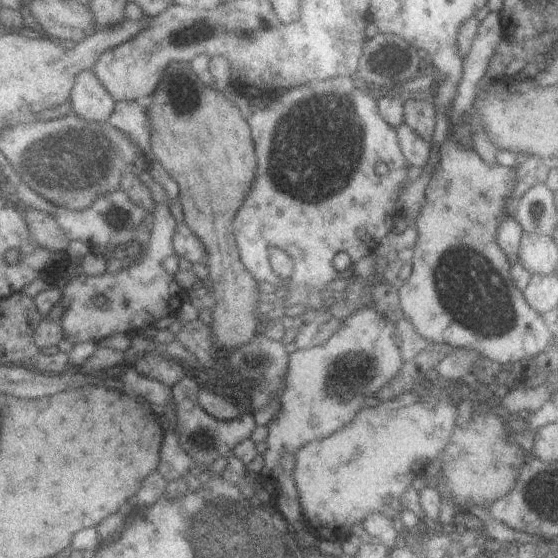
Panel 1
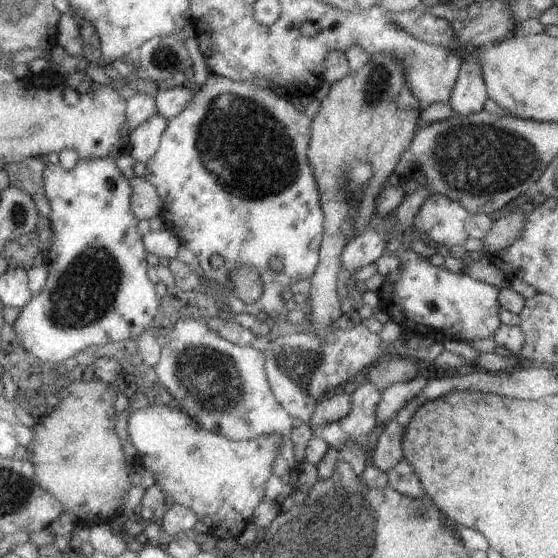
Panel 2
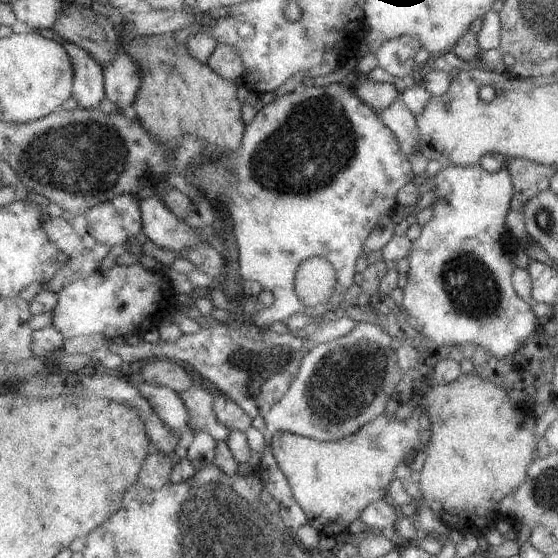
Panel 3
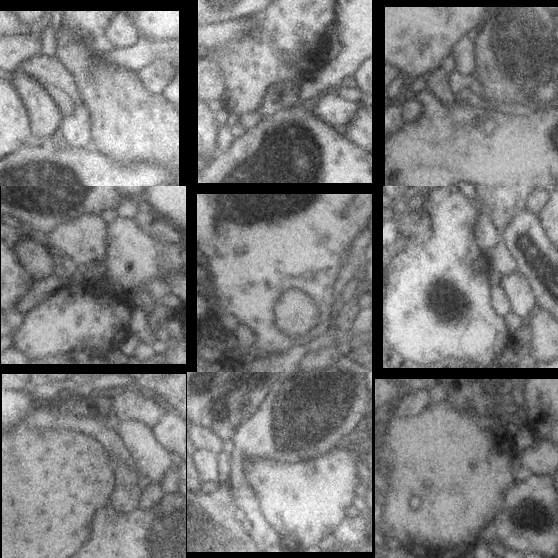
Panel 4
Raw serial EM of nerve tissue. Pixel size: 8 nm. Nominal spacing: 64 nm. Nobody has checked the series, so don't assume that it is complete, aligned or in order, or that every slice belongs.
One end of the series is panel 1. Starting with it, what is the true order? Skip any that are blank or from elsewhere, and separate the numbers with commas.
1, 2, 3, 4

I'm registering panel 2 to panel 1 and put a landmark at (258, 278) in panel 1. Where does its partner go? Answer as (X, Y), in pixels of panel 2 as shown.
(299, 278)

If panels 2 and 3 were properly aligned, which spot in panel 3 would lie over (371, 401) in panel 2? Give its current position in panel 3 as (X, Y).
(186, 401)

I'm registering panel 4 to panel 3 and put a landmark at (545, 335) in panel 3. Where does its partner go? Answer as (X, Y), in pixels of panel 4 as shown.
(523, 353)

